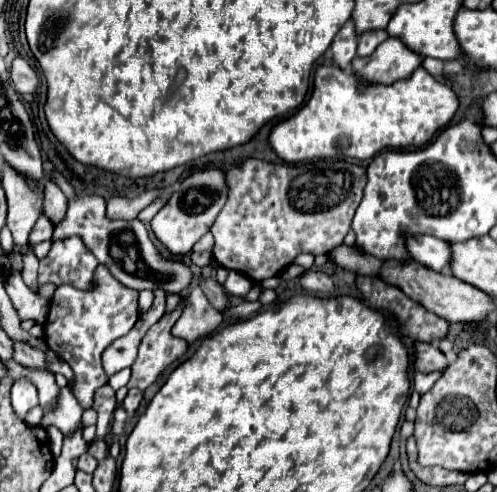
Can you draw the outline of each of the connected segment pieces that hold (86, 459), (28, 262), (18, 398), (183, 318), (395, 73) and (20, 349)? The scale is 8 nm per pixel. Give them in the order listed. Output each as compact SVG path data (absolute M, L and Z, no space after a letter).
M85 453L78 459L77 469L86 473L93 473L97 468L96 459L89 453Z
M28 244L28 250L26 250L26 254L22 256L22 262L24 262L22 278L24 278L26 286L36 292L36 288L34 288L34 276L36 276L36 270L38 270L38 258L36 258L36 254L34 254L34 246L32 246L32 244Z
M18 378L12 386L12 408L22 418L30 408L38 406L36 386L28 378Z
M194 286L184 302L184 310L172 326L174 336L192 344L196 340L210 336L222 324L224 316L208 302L200 286Z
M388 38L376 48L372 56L356 56L352 60L352 72L368 84L390 86L392 82L410 76L420 66L420 62L422 58L410 52L398 38Z
M14 342L13 359L21 365L38 370L46 370L46 366L48 366L44 350L34 350L20 342Z

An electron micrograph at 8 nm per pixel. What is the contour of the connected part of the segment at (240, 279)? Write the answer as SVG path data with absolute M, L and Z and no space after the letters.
M228 272L228 278L224 282L224 290L230 296L246 296L252 288L252 280L242 276L242 272Z

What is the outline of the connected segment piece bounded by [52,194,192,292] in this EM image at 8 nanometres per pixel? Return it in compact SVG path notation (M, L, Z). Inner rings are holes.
M84 194L74 196L68 200L66 216L56 224L52 240L62 240L68 236L68 232L74 232L82 236L84 244L94 252L100 264L106 264L110 272L122 284L134 288L134 290L154 290L162 288L166 292L176 292L176 288L186 288L190 284L192 272L186 264L166 260L160 256L156 246L148 238L146 226L134 218L134 220L110 220L104 212L104 198L98 194Z

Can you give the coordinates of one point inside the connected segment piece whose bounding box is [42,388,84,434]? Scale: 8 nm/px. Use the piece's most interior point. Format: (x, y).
(67, 416)

